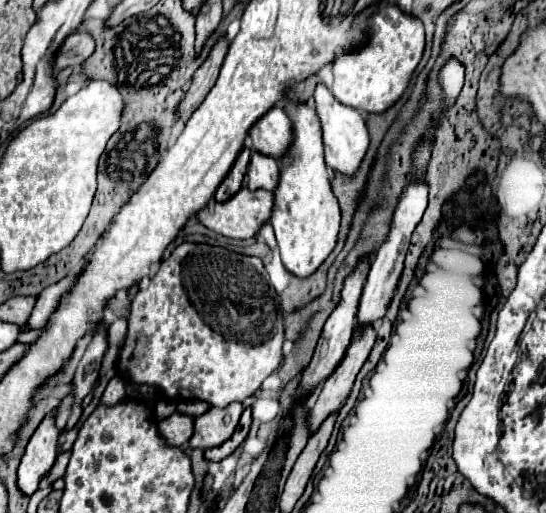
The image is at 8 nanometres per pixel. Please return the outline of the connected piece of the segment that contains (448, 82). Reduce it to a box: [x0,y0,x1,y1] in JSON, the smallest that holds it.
[441,60,463,104]

